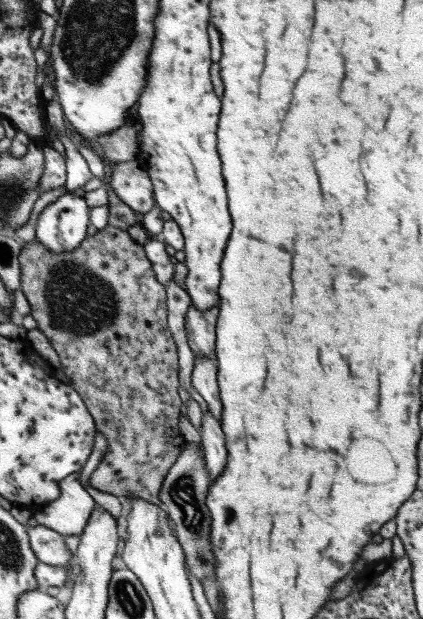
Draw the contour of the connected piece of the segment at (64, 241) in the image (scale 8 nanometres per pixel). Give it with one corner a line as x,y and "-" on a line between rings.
65,192
39,213
35,239
52,253
75,249
86,236
88,221
84,197

